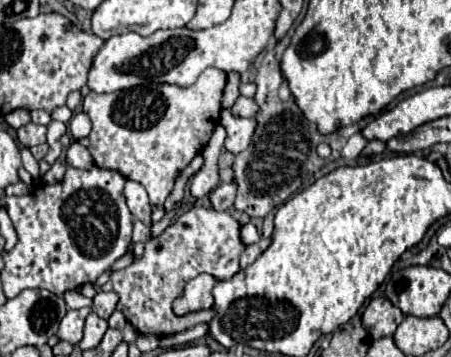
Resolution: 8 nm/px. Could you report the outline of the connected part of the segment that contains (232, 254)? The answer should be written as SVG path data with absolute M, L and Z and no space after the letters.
M193 207L181 213L159 237L149 239L145 243L143 257L121 271L111 273L109 281L101 289L115 291L119 295L117 309L141 335L175 335L193 325L211 321L217 315L217 311L211 309L189 311L185 315L177 315L173 311L173 301L183 295L187 281L201 273L209 273L215 279L233 277L239 271L239 255L243 249L245 245L241 241L241 225L237 219L225 211Z

